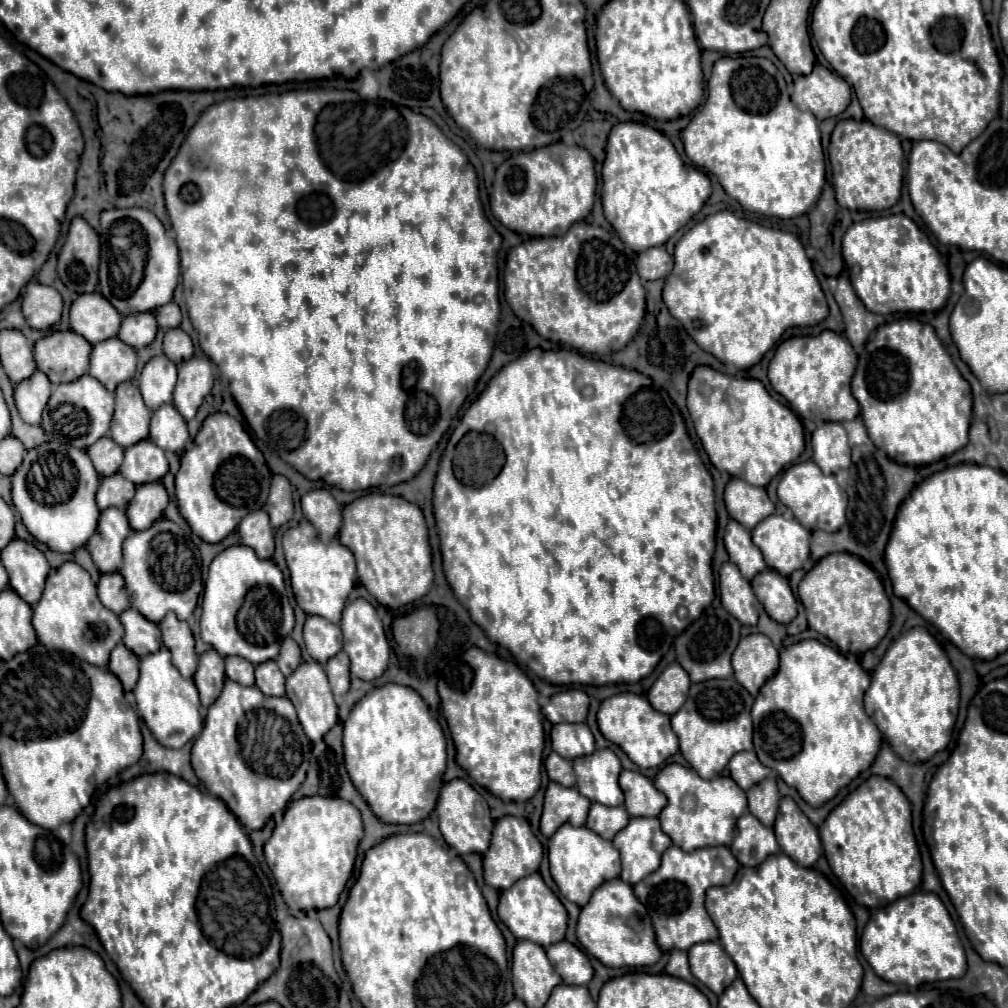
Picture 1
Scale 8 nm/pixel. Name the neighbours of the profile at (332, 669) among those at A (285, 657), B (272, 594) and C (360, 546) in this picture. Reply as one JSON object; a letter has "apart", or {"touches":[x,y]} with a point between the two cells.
{"A":"apart","B":"apart","C":"apart"}

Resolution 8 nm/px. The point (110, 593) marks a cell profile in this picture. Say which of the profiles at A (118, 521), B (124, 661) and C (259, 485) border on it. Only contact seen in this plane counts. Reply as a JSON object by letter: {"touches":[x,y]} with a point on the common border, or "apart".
{"A":{"touches":[109,572]},"B":"apart","C":"apart"}

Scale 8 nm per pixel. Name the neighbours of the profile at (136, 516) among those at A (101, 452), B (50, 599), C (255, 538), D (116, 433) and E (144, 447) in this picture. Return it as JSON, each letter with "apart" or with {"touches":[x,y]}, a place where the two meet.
{"A":"apart","B":"apart","C":"apart","D":"apart","E":{"touches":[148,481]}}

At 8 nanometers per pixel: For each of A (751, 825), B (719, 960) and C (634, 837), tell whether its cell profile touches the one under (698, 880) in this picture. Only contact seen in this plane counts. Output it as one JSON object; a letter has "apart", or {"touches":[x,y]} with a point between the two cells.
{"A":{"touches":[734,856]},"B":{"touches":[702,941]},"C":{"touches":[654,869]}}

